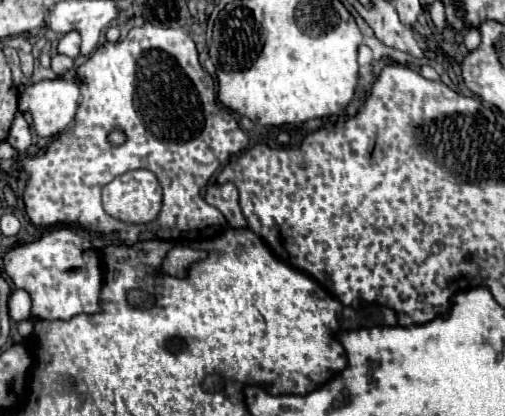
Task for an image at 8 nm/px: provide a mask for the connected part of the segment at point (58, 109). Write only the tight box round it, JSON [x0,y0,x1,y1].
[19,78,79,138]

